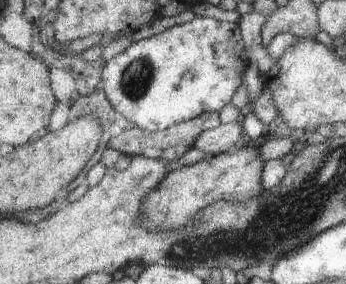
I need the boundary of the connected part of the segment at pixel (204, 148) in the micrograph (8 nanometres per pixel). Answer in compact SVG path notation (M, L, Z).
M241 121L229 125L221 124L218 128L204 131L197 138L194 147L206 156L213 157L238 148L242 136L244 136L244 128Z

